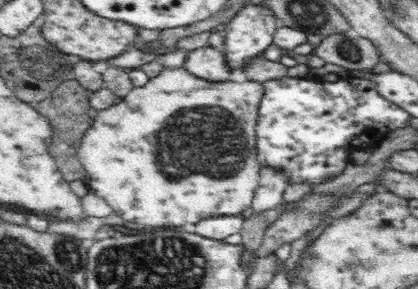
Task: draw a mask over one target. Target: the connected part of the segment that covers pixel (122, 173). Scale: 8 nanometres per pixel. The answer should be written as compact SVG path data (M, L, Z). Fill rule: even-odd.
M185 67L164 68L157 77L150 79L147 85L132 89L118 104L108 109L98 111L92 123L84 132L77 149L77 155L87 175L84 183L88 189L108 202L116 215L124 219L129 226L138 226L144 231L155 229L190 229L190 225L198 224L200 220L207 220L216 216L240 215L251 205L256 188L259 184L260 163L257 161L256 147L256 119L257 106L265 93L259 82L247 79L237 81L231 79L224 82L210 82L192 76Z

